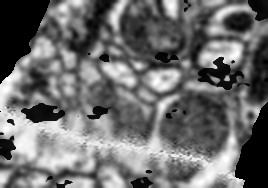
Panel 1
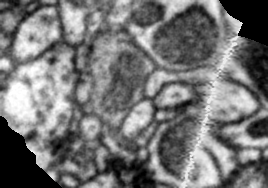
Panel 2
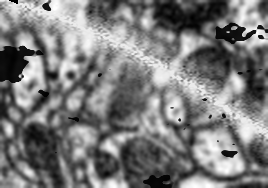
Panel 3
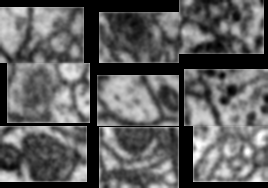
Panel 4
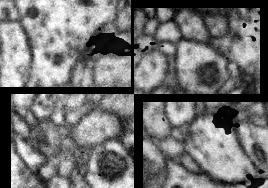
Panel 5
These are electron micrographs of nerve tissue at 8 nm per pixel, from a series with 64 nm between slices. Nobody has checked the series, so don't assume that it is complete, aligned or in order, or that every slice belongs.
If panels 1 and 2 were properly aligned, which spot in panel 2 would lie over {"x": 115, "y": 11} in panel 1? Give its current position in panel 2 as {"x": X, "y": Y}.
{"x": 162, "y": 174}

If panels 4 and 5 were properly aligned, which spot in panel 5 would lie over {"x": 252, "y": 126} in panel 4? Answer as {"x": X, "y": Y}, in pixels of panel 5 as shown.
{"x": 141, "y": 14}

